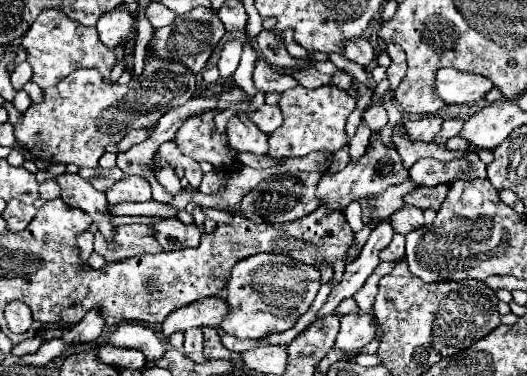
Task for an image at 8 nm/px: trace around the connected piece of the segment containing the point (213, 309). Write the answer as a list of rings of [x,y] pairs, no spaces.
[[[203,299],[201,303],[191,303],[189,307],[181,307],[181,311],[173,311],[161,323],[161,335],[171,337],[177,331],[185,331],[191,327],[219,327],[221,319],[225,317],[225,301],[217,299]]]

